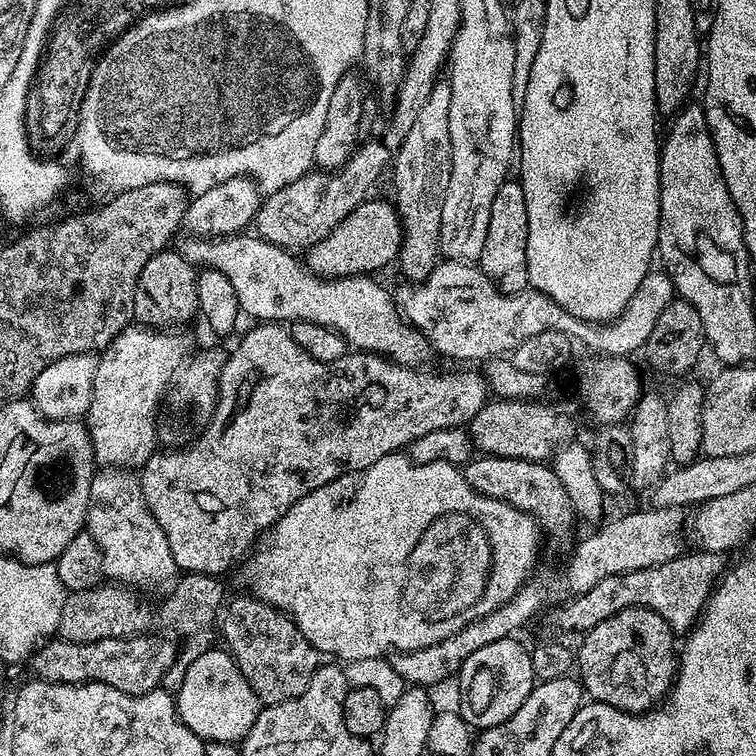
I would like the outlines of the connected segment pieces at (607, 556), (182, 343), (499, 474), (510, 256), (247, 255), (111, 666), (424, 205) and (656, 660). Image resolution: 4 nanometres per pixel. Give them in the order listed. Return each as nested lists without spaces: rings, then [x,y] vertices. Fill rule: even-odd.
[[[649,507],[624,514],[612,522],[607,521],[600,530],[585,538],[576,548],[576,553],[565,562],[564,568],[554,572],[546,572],[542,576],[533,575],[528,583],[516,593],[516,597],[507,600],[498,610],[483,616],[481,620],[470,622],[458,630],[450,638],[442,642],[434,642],[434,646],[426,646],[413,652],[398,652],[391,657],[392,668],[404,680],[405,685],[431,689],[431,684],[440,684],[459,673],[462,662],[482,650],[482,646],[490,646],[490,642],[507,640],[517,635],[519,628],[524,628],[536,614],[549,608],[555,609],[575,596],[586,594],[586,590],[594,590],[598,582],[614,574],[648,569],[662,562],[672,561],[684,550],[678,534],[686,524],[685,509],[678,507]]]
[[[129,326],[121,330],[99,353],[94,370],[94,390],[86,413],[86,423],[97,465],[104,468],[139,470],[158,451],[158,413],[162,401],[182,365],[193,351],[180,330],[157,330]]]
[[[480,454],[463,465],[462,471],[475,492],[528,513],[547,535],[564,536],[571,530],[574,513],[570,494],[566,494],[566,486],[558,482],[558,474],[547,463]]]
[[[509,178],[502,186],[498,186],[498,194],[494,194],[494,202],[490,206],[490,226],[486,226],[486,242],[482,246],[482,254],[478,258],[478,267],[494,282],[494,286],[506,295],[525,291],[528,283],[528,263],[526,262],[526,234],[528,233],[528,215],[526,214],[526,194],[522,194],[519,179]]]
[[[184,234],[175,241],[174,251],[186,262],[200,268],[222,270],[230,283],[234,285],[234,294],[238,294],[238,306],[245,317],[253,316],[256,322],[318,322],[318,326],[326,326],[338,333],[353,349],[362,352],[373,352],[375,356],[383,356],[394,364],[405,364],[408,368],[420,368],[431,356],[434,349],[427,338],[413,328],[404,319],[398,309],[397,301],[388,294],[380,284],[375,284],[371,275],[343,276],[337,280],[316,276],[299,255],[293,254],[287,248],[280,248],[269,240],[260,239],[259,235],[237,234],[234,236],[214,236],[201,238]]]
[[[137,634],[122,638],[106,638],[98,642],[70,642],[59,638],[49,639],[30,657],[30,665],[37,677],[55,684],[89,684],[102,682],[122,690],[122,694],[146,694],[161,687],[167,671],[177,660],[178,644],[164,636]]]
[[[438,82],[434,90],[430,90],[430,96],[423,103],[422,110],[418,110],[418,118],[414,118],[410,134],[406,134],[406,138],[396,149],[394,163],[390,168],[392,184],[396,187],[396,212],[400,215],[400,225],[404,227],[404,245],[400,247],[398,268],[408,276],[416,276],[412,278],[428,276],[438,263],[442,206],[452,169],[449,126],[450,86],[447,82]]]
[[[627,608],[618,614],[614,614],[610,618],[606,618],[602,622],[598,622],[598,626],[594,626],[591,630],[583,633],[580,644],[580,652],[575,653],[574,664],[579,670],[578,679],[587,695],[591,697],[595,703],[605,704],[606,706],[614,706],[618,710],[622,710],[626,714],[643,714],[645,712],[653,711],[667,697],[668,693],[672,691],[673,683],[676,679],[676,670],[678,667],[678,644],[675,644],[672,628],[665,622],[661,616],[654,614],[654,610],[649,608]]]

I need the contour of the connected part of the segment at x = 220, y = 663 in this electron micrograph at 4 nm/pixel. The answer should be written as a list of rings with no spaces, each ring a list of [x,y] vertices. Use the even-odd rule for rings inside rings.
[[[220,646],[212,647],[208,653],[190,662],[177,688],[180,689],[175,689],[174,699],[180,721],[205,742],[236,744],[243,741],[262,707],[250,682],[246,682],[242,670],[238,670],[232,653]]]

